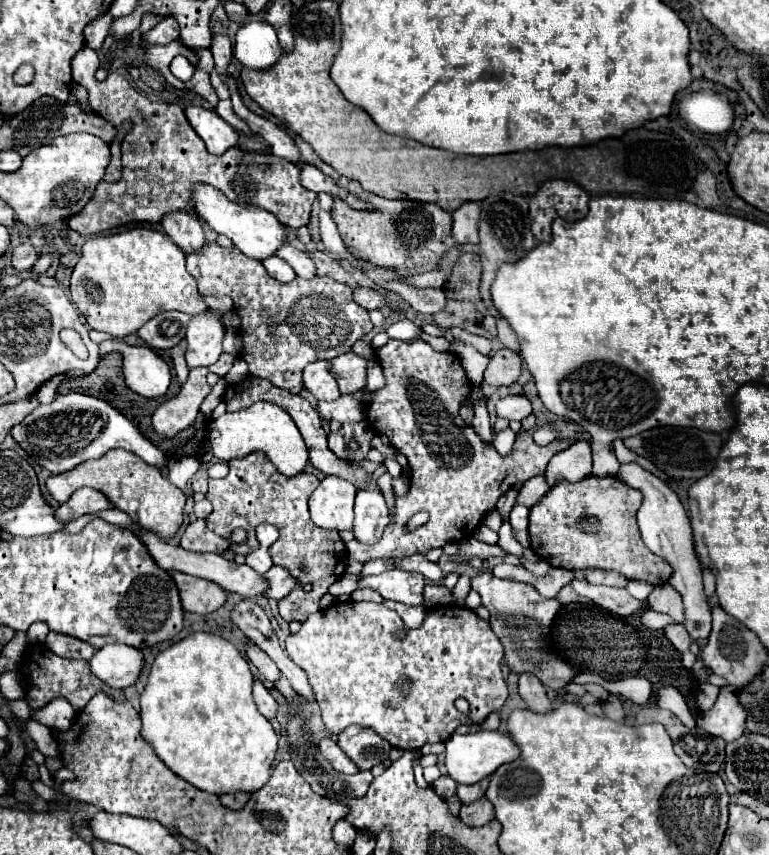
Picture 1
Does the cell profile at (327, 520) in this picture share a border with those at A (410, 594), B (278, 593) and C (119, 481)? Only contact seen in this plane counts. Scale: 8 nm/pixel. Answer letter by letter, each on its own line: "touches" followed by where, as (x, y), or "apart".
A: apart
B: apart
C: apart

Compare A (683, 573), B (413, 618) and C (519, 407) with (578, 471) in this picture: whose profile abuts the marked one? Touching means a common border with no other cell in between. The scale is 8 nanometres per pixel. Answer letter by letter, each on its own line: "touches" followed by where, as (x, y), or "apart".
A: apart
B: apart
C: apart

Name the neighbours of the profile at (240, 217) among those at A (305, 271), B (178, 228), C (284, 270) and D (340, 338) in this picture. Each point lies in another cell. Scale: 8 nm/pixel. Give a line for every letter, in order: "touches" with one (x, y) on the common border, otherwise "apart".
A: touches (280, 247)
B: touches (197, 217)
C: touches (268, 256)
D: touches (246, 254)

